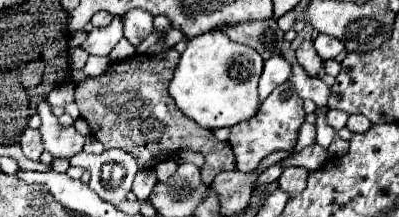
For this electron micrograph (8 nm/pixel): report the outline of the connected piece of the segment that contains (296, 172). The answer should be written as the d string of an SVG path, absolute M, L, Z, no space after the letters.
M286 167L280 175L280 187L282 191L288 191L290 195L296 195L298 191L302 191L306 187L306 179L308 179L308 169L304 167Z

